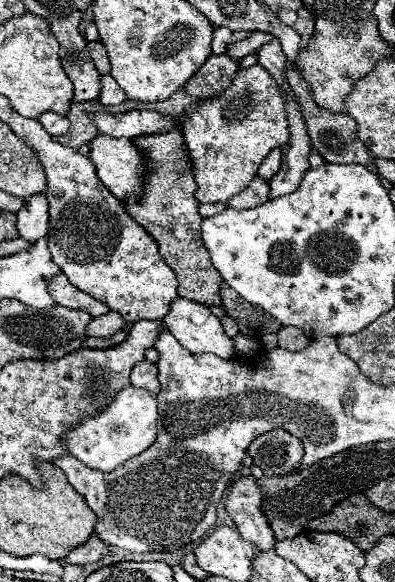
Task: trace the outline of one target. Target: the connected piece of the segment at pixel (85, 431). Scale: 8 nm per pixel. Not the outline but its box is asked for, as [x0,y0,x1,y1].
[65,386,157,472]

